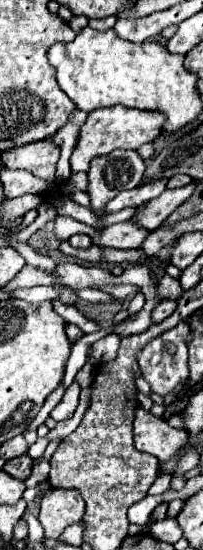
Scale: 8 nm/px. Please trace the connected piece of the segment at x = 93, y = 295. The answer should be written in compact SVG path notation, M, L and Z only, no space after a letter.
M85 288L76 291L80 299L93 303L113 301L115 299L111 295L94 288Z

